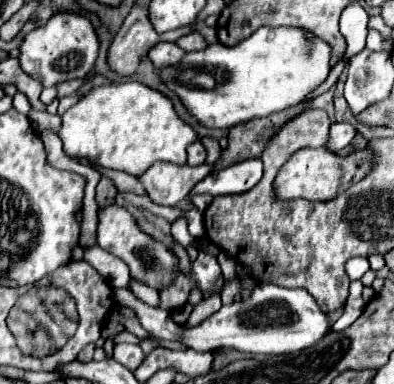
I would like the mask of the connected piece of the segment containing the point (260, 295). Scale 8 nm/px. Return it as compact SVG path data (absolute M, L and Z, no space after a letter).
M254 281L254 291L246 301L234 303L230 307L222 307L220 311L204 319L200 325L190 329L180 329L172 321L170 313L146 305L130 289L114 287L112 291L114 291L114 301L118 305L130 307L140 319L140 325L154 339L180 341L196 351L214 351L216 347L232 347L236 351L246 351L246 353L268 353L268 355L294 353L298 349L306 349L318 343L328 331L326 315L322 315L316 301L306 289L286 289L286 287Z

